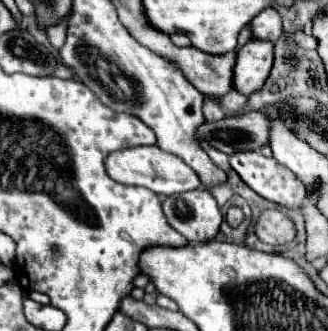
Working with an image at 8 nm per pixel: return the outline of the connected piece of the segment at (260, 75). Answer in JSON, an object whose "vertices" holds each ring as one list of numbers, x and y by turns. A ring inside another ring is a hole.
{"vertices":[[264,40,246,42,236,54,232,88,244,96,258,92,270,74,272,62,274,62,274,44]]}

